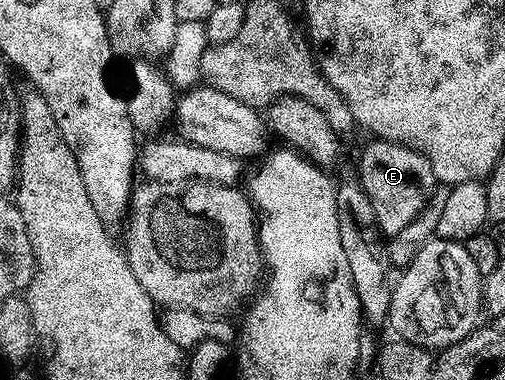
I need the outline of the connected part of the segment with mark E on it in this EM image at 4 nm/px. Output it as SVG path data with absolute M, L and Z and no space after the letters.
M370 139L363 147L356 180L362 184L362 190L372 203L379 234L387 238L396 237L418 217L423 208L431 204L430 196L436 188L432 163L428 163L420 151L385 139Z

